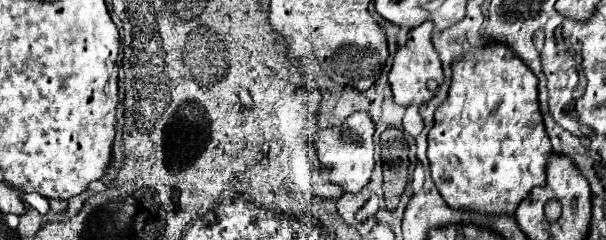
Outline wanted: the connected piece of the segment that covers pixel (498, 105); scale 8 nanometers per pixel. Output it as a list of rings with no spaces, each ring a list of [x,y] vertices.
[[[506,46],[486,48],[452,64],[452,86],[446,102],[436,110],[434,126],[428,132],[428,160],[432,180],[454,210],[482,212],[490,216],[514,216],[518,204],[534,186],[546,184],[546,166],[552,156],[538,108],[536,76]]]

